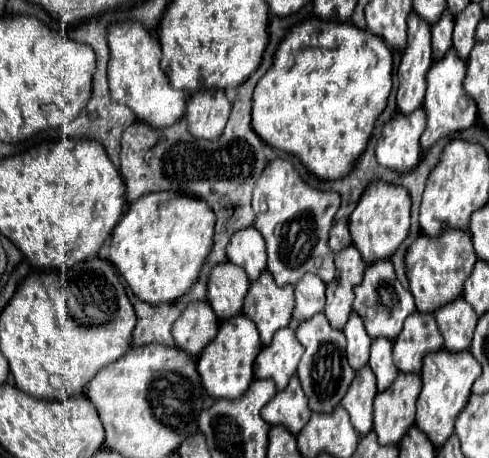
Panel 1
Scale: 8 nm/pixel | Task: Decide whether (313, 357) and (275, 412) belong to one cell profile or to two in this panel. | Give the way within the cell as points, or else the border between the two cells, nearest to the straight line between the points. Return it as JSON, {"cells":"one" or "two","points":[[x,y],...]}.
{"cells":"two","points":[[296,374],[297,378],[300,380],[302,389],[304,390],[306,397],[308,398],[308,405],[311,409],[311,412]]}

